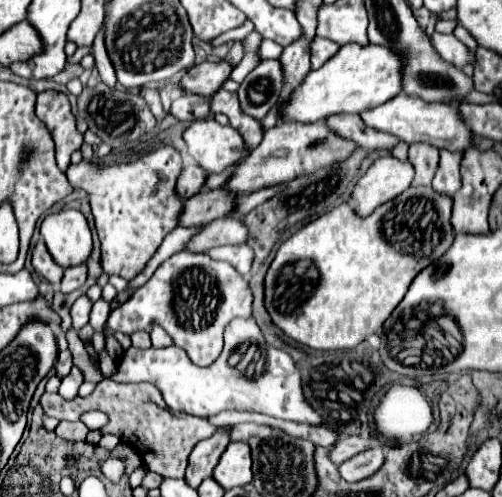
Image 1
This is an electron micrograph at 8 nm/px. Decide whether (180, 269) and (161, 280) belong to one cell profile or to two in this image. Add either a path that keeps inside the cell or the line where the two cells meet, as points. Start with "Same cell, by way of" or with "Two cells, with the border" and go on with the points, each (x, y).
Same cell, by way of (170, 271)

